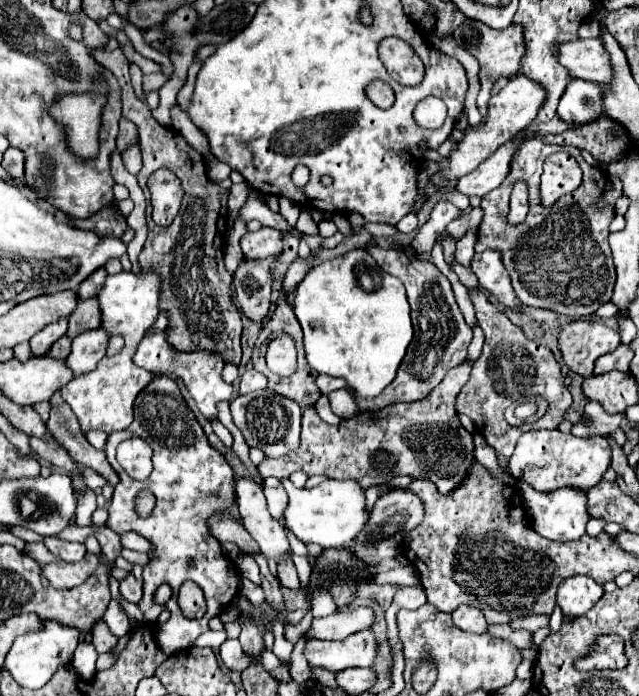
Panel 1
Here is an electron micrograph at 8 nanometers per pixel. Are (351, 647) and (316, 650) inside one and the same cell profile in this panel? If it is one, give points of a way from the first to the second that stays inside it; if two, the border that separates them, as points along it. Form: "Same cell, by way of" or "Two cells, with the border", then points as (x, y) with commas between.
Same cell, by way of (334, 656)

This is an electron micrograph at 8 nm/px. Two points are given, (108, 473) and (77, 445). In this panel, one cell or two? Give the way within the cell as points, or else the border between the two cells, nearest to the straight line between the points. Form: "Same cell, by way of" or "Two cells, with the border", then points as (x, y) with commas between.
Same cell, by way of (93, 458)

